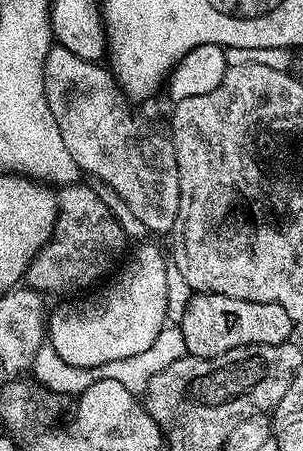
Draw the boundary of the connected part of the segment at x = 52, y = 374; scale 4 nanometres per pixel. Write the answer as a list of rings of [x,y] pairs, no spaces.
[[[165,326],[161,330],[161,334],[157,334],[157,339],[153,341],[153,346],[149,346],[149,350],[135,352],[129,358],[121,358],[117,362],[105,362],[96,368],[69,366],[69,362],[65,362],[62,351],[58,347],[41,347],[35,355],[33,376],[48,392],[58,394],[60,397],[62,397],[61,395],[71,396],[70,398],[78,397],[79,393],[84,392],[89,386],[93,386],[93,382],[101,382],[105,378],[113,378],[113,382],[121,382],[121,386],[125,386],[125,390],[143,394],[146,393],[153,374],[161,374],[161,370],[165,370],[165,366],[173,366],[173,362],[177,362],[185,355],[187,355],[187,347],[181,330],[178,326]]]

